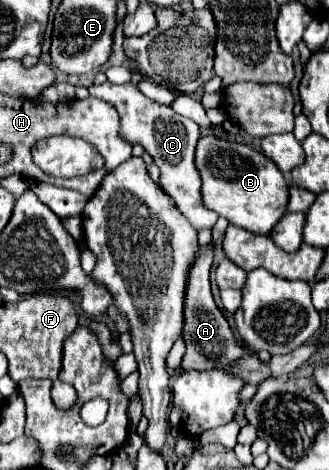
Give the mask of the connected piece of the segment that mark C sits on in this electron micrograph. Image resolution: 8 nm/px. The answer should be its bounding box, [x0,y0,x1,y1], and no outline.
[89,82,217,230]

